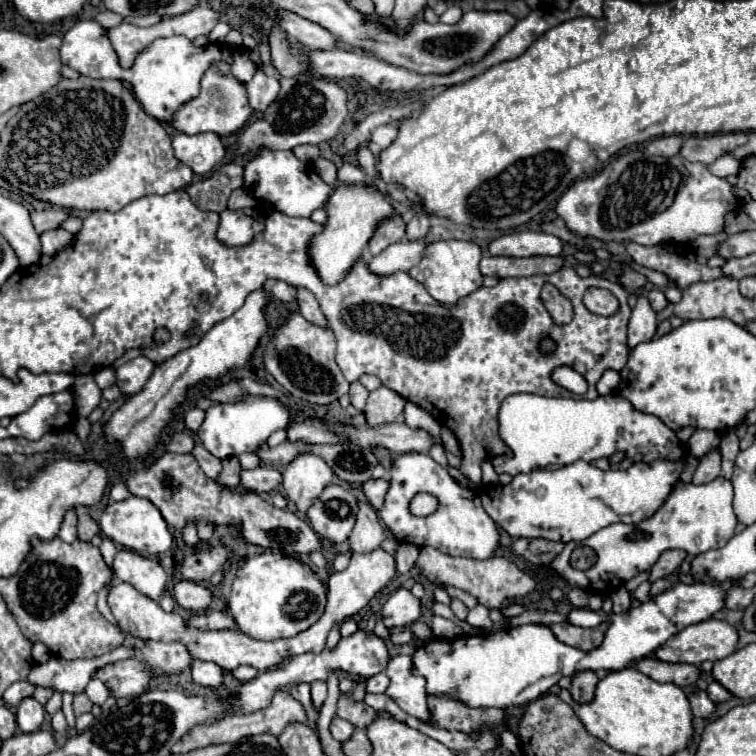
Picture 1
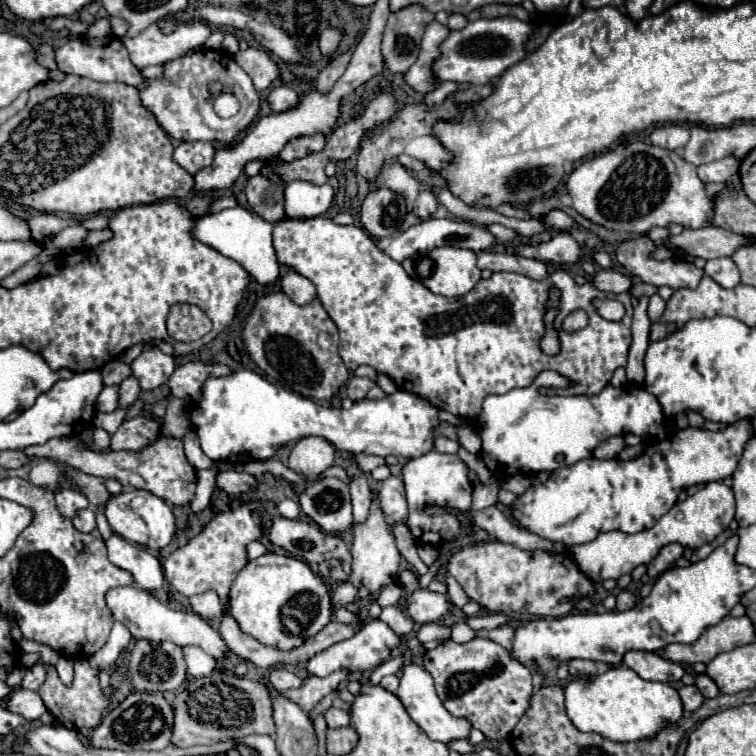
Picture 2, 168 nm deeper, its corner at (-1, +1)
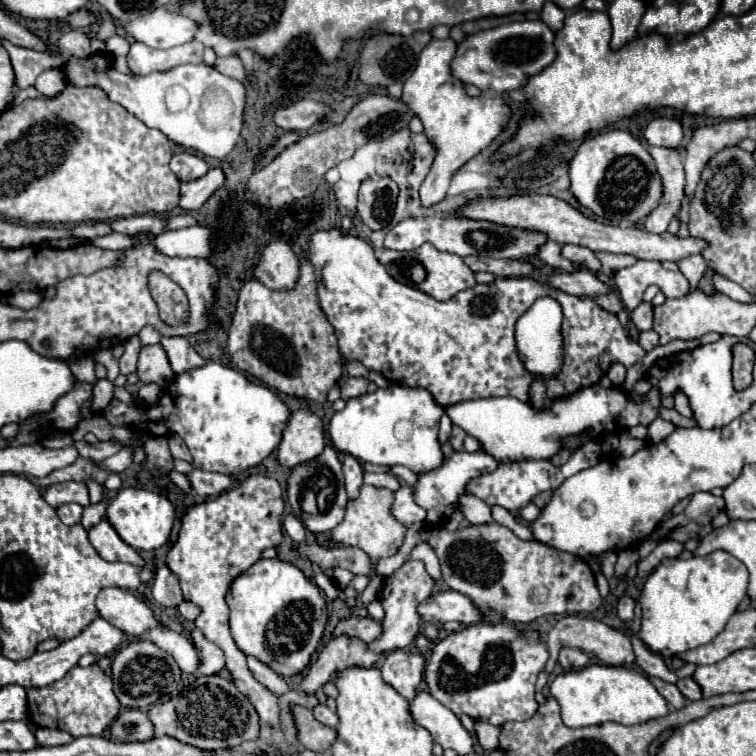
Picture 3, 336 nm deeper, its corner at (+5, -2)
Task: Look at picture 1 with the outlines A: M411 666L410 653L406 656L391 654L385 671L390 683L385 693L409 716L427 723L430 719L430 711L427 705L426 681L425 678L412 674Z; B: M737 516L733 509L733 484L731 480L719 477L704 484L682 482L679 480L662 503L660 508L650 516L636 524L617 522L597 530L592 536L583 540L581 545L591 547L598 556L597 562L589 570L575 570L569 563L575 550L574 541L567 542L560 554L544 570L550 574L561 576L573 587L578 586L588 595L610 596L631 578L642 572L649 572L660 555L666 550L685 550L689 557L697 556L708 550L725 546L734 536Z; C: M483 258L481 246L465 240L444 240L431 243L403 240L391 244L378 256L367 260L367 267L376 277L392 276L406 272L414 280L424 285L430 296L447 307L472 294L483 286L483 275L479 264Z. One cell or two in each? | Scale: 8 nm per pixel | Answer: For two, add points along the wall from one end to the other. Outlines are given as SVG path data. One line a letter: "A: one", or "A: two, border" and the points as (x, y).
A: one
B: one
C: two, border (427, 243), (424, 246), (419, 261), (407, 273)

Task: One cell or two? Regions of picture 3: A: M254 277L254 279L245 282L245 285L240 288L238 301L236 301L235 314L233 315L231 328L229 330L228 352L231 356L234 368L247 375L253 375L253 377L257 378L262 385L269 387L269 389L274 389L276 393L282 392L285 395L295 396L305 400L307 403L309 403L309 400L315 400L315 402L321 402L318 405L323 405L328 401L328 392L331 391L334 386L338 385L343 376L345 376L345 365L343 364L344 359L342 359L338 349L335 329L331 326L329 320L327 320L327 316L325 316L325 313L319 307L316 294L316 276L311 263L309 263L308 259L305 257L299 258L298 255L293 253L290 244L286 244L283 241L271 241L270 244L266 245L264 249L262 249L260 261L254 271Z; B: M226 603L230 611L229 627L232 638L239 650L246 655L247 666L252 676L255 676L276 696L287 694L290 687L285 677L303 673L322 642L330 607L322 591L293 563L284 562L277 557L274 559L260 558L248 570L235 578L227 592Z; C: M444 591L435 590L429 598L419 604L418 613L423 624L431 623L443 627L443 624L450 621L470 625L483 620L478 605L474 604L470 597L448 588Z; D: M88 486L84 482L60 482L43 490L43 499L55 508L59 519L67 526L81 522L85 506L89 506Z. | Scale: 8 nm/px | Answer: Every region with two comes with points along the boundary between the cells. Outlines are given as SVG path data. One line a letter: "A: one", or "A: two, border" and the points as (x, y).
A: two, border (300, 258), (298, 277), (294, 286), (289, 290), (271, 289), (254, 278)
B: two, border (246, 656), (253, 655), (284, 678)
C: one
D: two, border (83, 507), (78, 503), (71, 502), (63, 503), (56, 509)

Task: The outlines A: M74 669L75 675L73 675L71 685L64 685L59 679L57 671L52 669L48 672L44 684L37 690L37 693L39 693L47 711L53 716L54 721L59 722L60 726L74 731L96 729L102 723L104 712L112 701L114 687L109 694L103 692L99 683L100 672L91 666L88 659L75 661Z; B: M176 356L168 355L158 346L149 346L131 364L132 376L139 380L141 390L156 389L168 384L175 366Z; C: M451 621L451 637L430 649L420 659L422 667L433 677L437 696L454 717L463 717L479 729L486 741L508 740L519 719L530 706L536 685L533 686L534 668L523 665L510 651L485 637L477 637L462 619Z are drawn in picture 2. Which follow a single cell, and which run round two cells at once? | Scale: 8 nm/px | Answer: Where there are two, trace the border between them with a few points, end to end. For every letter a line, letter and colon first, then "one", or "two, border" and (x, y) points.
A: one
B: one
C: two, border (475, 636), (465, 642), (457, 642), (450, 639)

